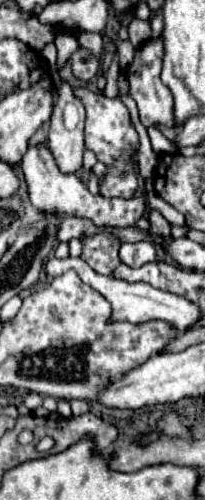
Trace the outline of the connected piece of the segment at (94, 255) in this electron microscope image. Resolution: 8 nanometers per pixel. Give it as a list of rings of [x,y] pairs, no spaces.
[[[98,234],[92,238],[82,238],[84,250],[82,250],[82,260],[90,264],[90,268],[98,274],[110,276],[114,268],[120,264],[120,242],[112,238],[112,234]]]

